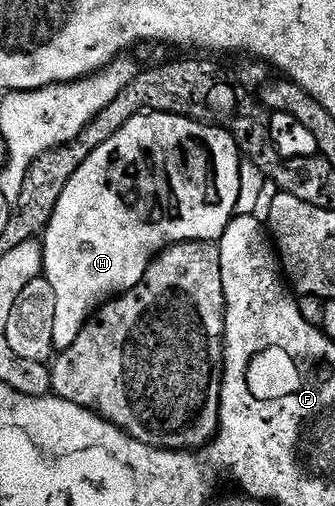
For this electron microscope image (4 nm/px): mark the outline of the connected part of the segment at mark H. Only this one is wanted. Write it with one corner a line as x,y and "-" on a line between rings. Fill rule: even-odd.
145,112
134,116
106,144
99,146
89,158
80,165
78,172
70,176
62,196
52,213
52,219
48,221
48,227
42,235
44,248
44,269
42,277
54,288
54,351
59,352
70,348
74,340
78,338
78,332
88,323
89,318
100,307
114,298
120,297
130,288
134,288
146,276
146,268
152,259
162,250
168,249
170,244
177,242
211,242
215,243
224,235
224,229
232,222
236,214
238,204
238,188
240,187
240,163
242,155
236,142
227,130
218,126
209,126
203,122
195,122
192,118
183,118
177,114
154,114

